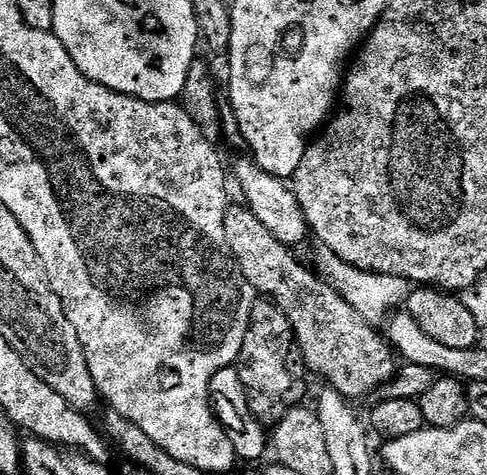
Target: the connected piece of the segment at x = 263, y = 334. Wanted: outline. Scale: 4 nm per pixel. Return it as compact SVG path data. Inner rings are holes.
M257 298L250 309L250 321L244 338L244 350L240 352L238 370L241 375L272 375L265 381L264 387L268 391L255 392L252 412L257 419L264 421L275 420L281 413L297 406L300 399L308 391L308 383L304 375L309 374L308 367L296 343L294 329L286 321L286 313L278 309L278 305L271 299Z

